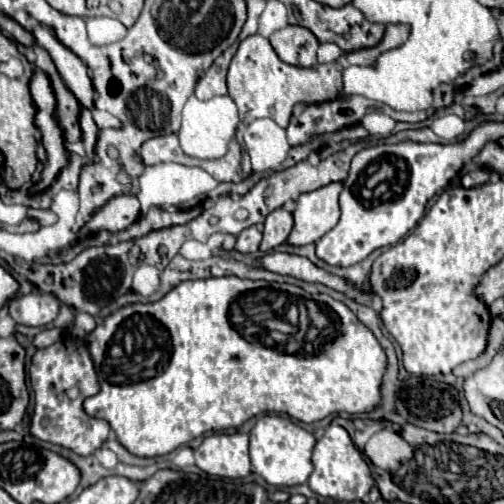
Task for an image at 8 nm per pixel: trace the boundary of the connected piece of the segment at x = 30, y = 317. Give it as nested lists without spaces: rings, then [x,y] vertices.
[[[27,294],[9,302],[9,314],[23,326],[47,326],[59,314],[59,302],[51,294]]]

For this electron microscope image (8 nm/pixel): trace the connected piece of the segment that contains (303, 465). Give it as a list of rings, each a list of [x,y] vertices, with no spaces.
[[[265,414],[257,420],[255,428],[249,433],[249,438],[249,456],[253,472],[257,472],[267,484],[277,488],[307,484],[307,478],[313,472],[311,454],[313,454],[315,438],[311,432],[293,424],[289,418]]]

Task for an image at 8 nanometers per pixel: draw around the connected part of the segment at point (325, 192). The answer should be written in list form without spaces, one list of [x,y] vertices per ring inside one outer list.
[[[333,182],[329,186],[299,196],[293,210],[295,224],[287,242],[293,246],[319,242],[339,222],[339,192],[341,182]]]

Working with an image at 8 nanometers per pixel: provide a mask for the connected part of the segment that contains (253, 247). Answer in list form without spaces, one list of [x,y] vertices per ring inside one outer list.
[[[251,226],[245,228],[235,242],[235,250],[241,254],[249,254],[249,252],[257,252],[259,250],[259,242],[261,242],[261,226]]]

